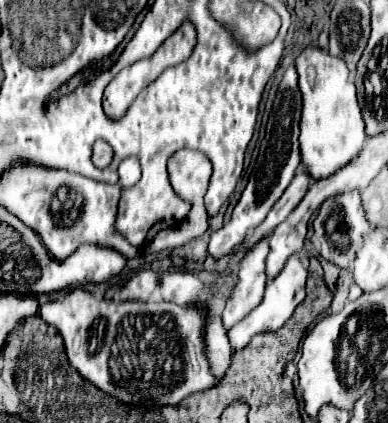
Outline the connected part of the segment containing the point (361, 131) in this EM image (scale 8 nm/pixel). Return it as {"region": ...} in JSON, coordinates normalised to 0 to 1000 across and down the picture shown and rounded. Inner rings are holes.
{"region":[[[791,109],[760,137],[760,161],[781,227],[771,322],[781,392],[812,426],[822,426],[853,416],[925,364],[941,340],[941,288],[920,241],[915,199],[899,180],[894,151],[879,137],[848,132],[848,123],[822,109]]]}

